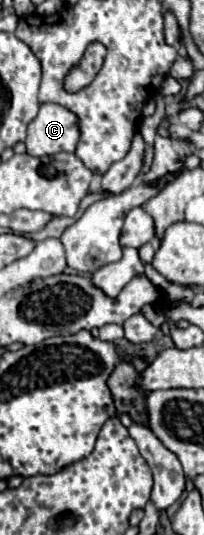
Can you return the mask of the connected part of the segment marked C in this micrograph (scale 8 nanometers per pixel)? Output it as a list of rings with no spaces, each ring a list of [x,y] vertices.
[[[42,103],[38,117],[28,125],[26,147],[34,157],[74,151],[80,139],[78,117],[56,103]]]

